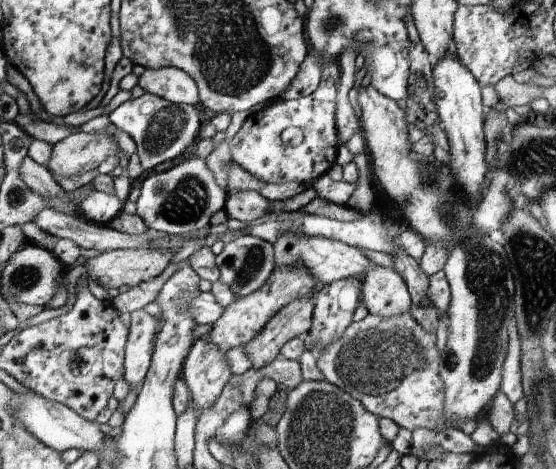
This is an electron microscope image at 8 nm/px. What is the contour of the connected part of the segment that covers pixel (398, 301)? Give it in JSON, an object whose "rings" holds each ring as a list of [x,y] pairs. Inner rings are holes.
{"rings":[[[375,265],[375,270],[362,282],[362,299],[368,313],[390,319],[411,312],[411,297],[398,272]]]}

